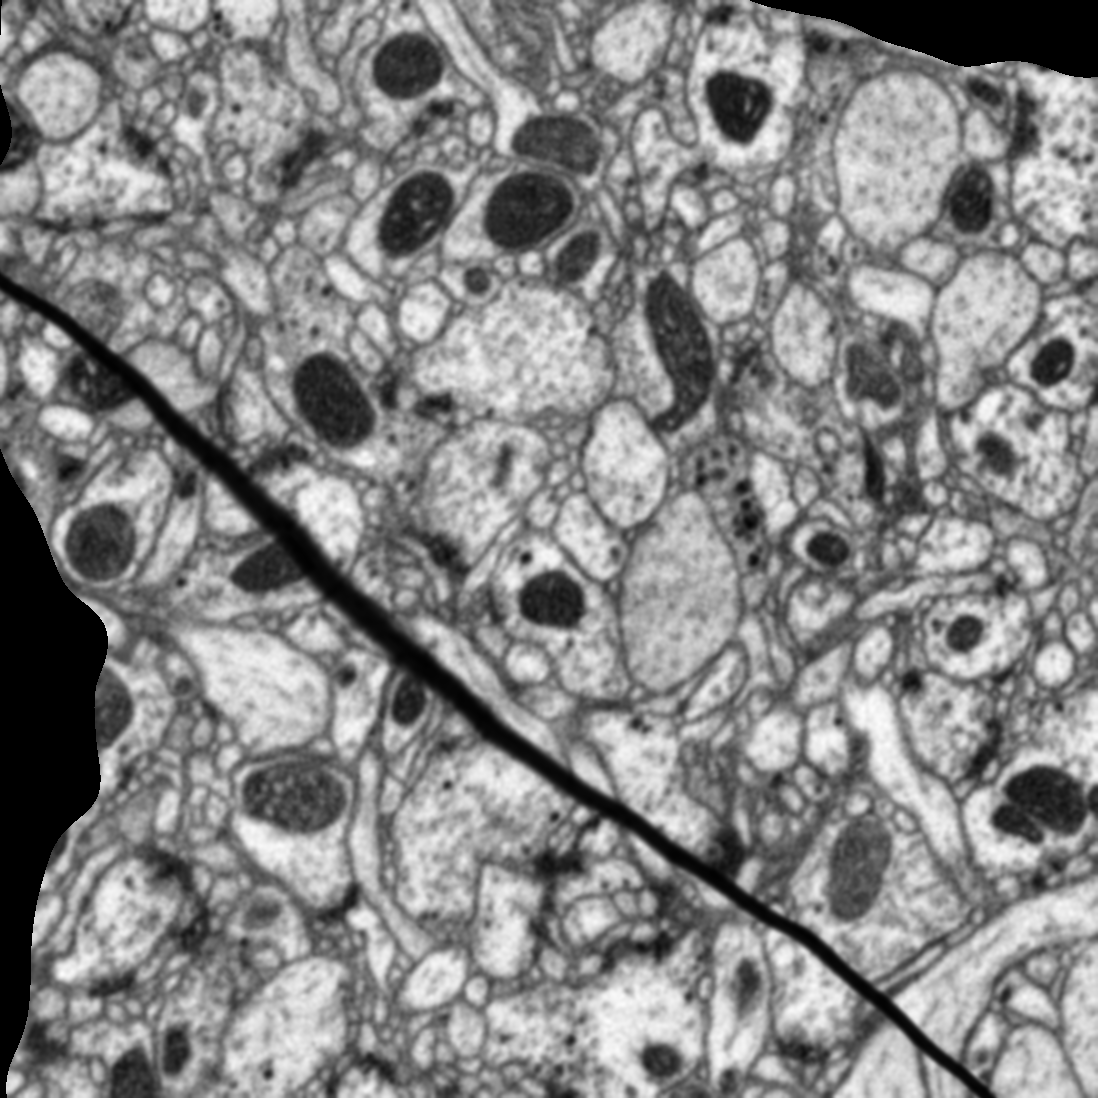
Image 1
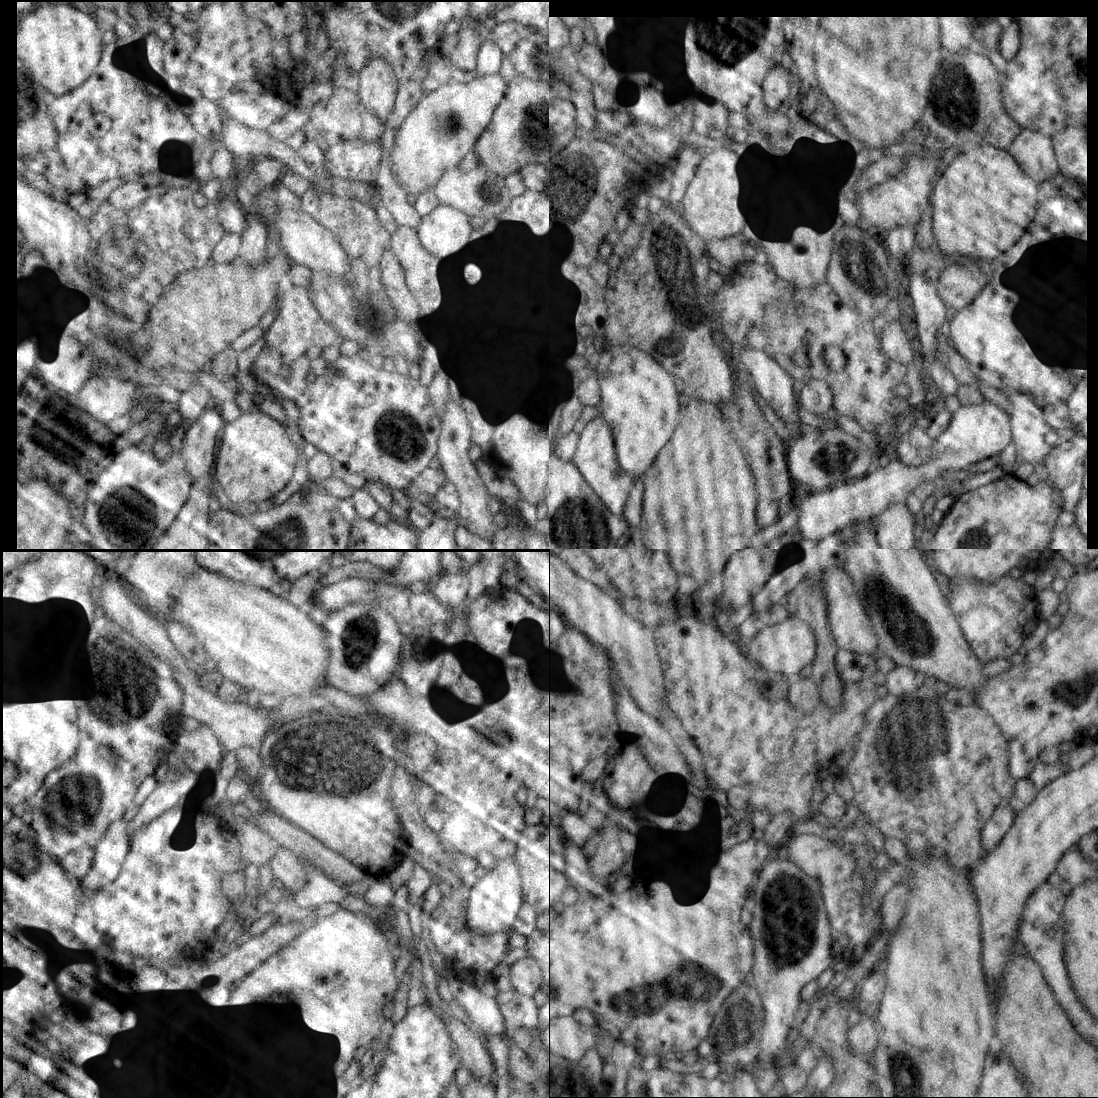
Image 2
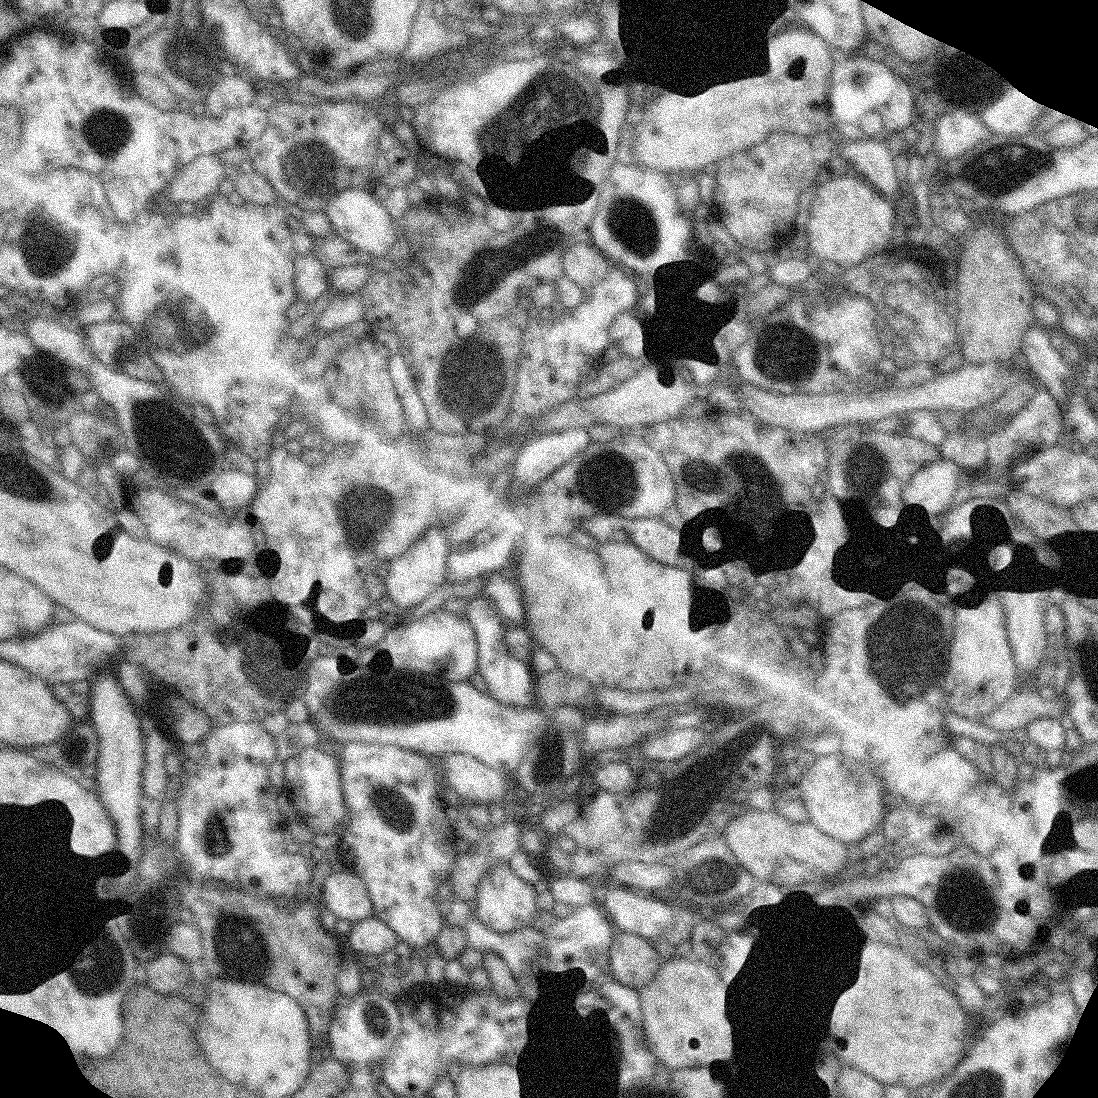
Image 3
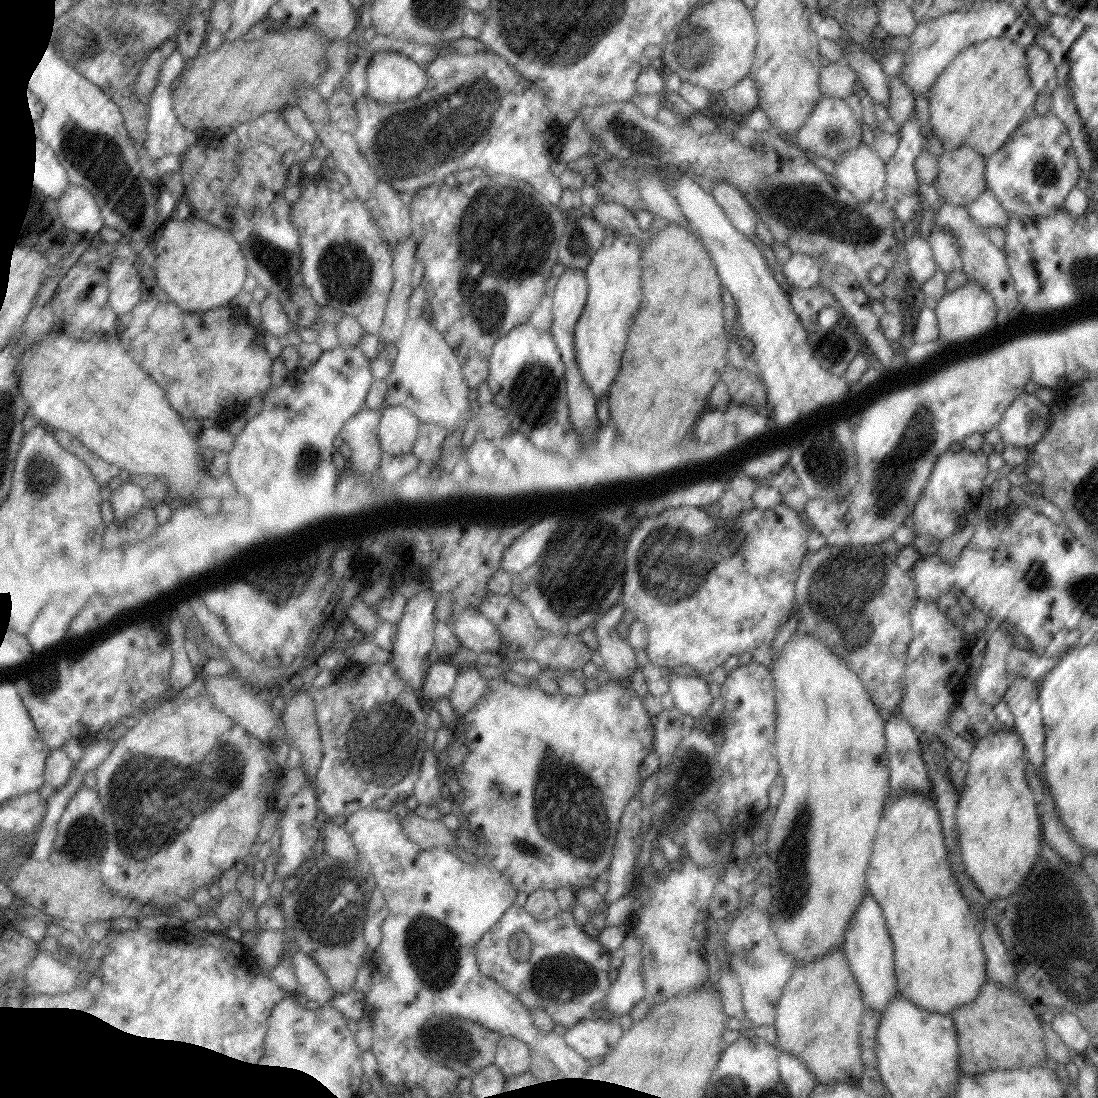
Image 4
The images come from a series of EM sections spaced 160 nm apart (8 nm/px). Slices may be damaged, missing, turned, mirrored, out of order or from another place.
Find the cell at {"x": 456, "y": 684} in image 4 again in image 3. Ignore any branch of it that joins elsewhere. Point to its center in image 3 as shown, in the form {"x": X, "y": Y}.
{"x": 310, "y": 281}

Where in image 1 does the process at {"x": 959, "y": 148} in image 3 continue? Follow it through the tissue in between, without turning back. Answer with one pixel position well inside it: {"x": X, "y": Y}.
{"x": 68, "y": 424}

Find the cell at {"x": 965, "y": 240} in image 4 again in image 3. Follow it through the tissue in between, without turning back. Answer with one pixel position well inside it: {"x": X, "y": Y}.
{"x": 518, "y": 948}

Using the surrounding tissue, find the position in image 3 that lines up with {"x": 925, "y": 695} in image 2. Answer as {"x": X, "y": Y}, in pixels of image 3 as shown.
{"x": 294, "y": 682}

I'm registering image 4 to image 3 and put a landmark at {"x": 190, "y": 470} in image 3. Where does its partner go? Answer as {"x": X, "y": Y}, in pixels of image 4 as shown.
{"x": 706, "y": 749}

